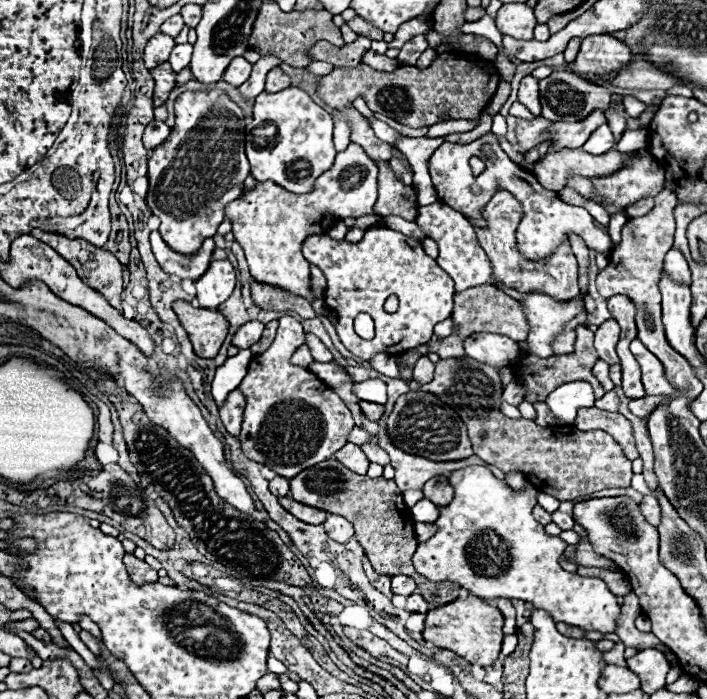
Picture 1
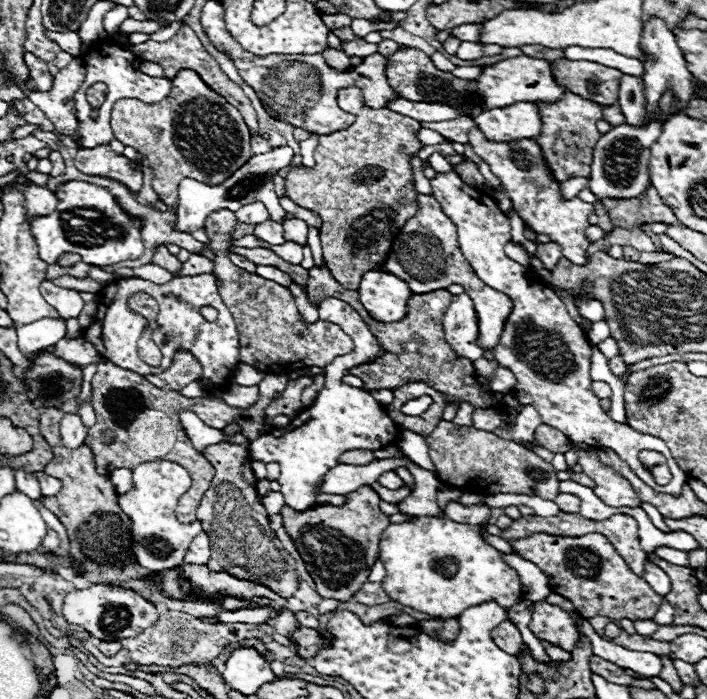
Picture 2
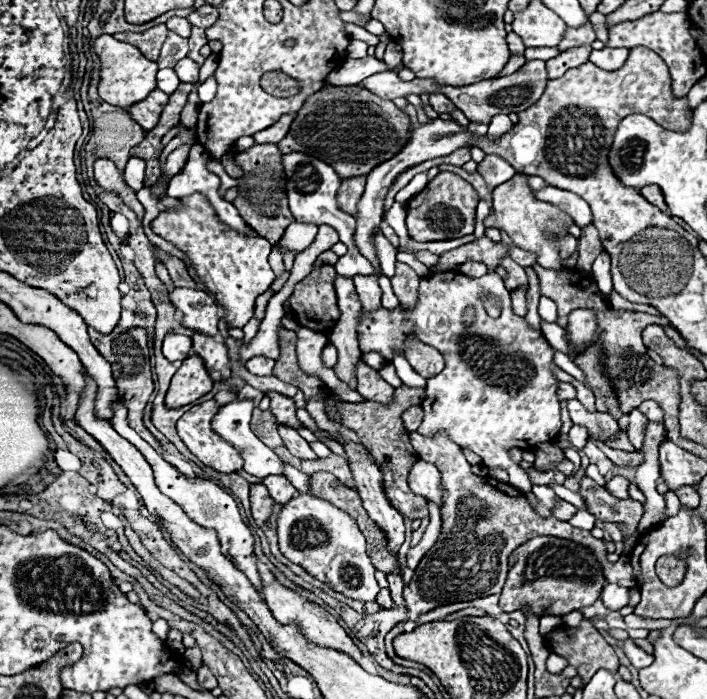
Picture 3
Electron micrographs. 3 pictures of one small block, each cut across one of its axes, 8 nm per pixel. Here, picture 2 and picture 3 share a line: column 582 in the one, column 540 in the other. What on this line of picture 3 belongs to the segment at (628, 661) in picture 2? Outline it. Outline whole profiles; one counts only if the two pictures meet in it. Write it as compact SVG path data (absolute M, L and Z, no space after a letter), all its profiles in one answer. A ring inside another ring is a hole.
M542 616L540 618L540 634L546 636L548 630L556 630L560 624L562 624L560 616Z

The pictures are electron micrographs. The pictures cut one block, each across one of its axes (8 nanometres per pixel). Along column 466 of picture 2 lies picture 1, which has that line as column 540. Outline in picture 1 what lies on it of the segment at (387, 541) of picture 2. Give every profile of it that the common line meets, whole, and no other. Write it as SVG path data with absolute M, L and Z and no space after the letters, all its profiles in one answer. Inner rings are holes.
M468 466L454 472L448 480L454 486L454 500L448 506L440 508L440 516L434 522L438 526L438 532L430 540L418 544L418 550L412 558L416 572L432 582L456 582L460 588L466 588L472 596L478 596L482 600L516 598L528 602L534 608L546 610L554 618L554 622L564 622L582 630L596 630L602 634L616 632L616 624L620 618L616 596L600 578L570 574L560 568L558 558L562 556L566 542L558 536L548 536L544 532L544 526L534 520L532 508L538 504L538 490L532 484L528 484L526 490L516 492L502 480L494 478L492 472L484 466Z

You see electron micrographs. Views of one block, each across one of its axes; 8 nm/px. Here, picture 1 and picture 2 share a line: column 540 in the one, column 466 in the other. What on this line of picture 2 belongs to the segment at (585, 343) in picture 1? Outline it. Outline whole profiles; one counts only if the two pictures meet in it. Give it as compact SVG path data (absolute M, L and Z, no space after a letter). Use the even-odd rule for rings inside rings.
M312 268L310 270L310 278L308 278L308 296L310 300L318 306L324 298L334 296L340 298L344 302L348 302L368 324L370 332L376 336L376 340L386 348L386 358L378 358L374 362L356 366L352 370L348 370L348 374L358 376L364 382L364 390L372 392L372 390L394 390L396 386L402 386L406 382L426 382L432 388L444 392L450 400L462 400L462 402L470 402L474 408L492 408L496 402L500 402L502 394L486 394L484 388L478 384L478 374L474 370L474 364L468 358L458 356L450 344L444 340L444 328L442 328L442 318L452 302L452 294L446 290L434 290L428 294L414 294L408 300L408 314L398 320L398 322L378 322L374 320L362 306L358 292L354 290L346 290L342 288L328 272L328 268Z

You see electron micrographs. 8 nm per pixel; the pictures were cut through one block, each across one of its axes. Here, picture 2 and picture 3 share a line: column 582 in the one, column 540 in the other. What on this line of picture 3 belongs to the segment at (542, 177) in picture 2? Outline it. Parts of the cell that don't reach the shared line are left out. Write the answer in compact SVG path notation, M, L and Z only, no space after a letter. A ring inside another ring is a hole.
M516 174L512 180L500 184L494 188L492 192L492 210L494 210L494 216L490 216L492 224L500 230L504 230L514 246L522 248L522 250L528 250L528 252L536 252L538 258L536 262L544 268L552 268L552 270L564 270L562 266L562 260L558 256L558 248L556 244L544 236L546 230L552 230L556 234L568 234L564 228L560 228L560 224L572 224L570 216L566 216L562 210L558 210L556 206L548 204L548 202L540 202L536 200L532 194L530 194L530 186L526 182L526 174Z

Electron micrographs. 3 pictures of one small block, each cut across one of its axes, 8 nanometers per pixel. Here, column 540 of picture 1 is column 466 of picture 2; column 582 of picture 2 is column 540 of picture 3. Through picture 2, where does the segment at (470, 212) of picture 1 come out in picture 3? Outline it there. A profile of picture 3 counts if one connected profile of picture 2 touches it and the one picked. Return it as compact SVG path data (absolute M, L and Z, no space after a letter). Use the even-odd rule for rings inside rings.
M442 272L432 274L428 278L422 278L418 288L418 300L416 306L403 312L401 306L393 311L383 307L371 313L360 311L356 336L362 354L378 352L386 361L392 362L395 353L404 356L403 335L416 336L420 342L436 348L444 360L446 368L428 380L426 384L426 398L422 400L422 408L426 412L418 432L422 436L434 436L436 432L444 430L446 436L456 442L462 448L468 448L476 452L482 458L482 464L488 468L502 468L510 474L510 484L522 492L530 492L530 480L522 468L514 464L510 458L509 450L514 446L536 446L542 442L552 442L562 426L560 420L560 402L556 398L556 386L558 380L552 376L552 348L542 336L540 330L528 328L526 320L512 314L510 308L510 292L504 288L500 276L496 272L490 272L482 278L468 278L464 274L456 272ZM490 290L492 296L496 296L502 302L502 314L500 318L490 318L484 312L482 306L482 292ZM468 306L474 306L478 312L478 320L472 326L462 324L462 314Z

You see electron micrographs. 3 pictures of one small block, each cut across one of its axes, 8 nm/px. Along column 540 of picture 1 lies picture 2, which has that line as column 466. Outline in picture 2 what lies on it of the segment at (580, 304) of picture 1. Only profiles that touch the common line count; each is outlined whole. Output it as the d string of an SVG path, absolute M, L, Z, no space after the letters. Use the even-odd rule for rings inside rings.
M468 294L452 296L452 302L444 314L444 332L446 342L456 348L460 356L472 362L484 356L482 348L474 344L478 336L478 318Z

